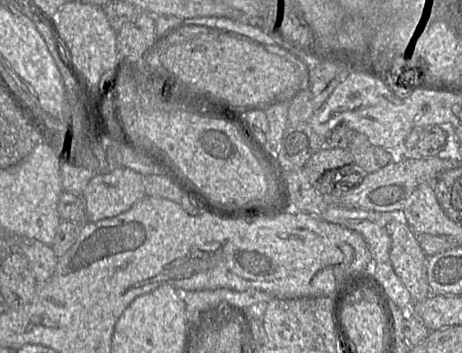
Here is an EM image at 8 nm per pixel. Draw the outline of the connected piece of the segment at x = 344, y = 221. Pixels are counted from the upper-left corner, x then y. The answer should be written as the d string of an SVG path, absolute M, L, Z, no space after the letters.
M329 205L318 217L361 234L375 262L390 261L391 238L387 224L395 218L401 218L401 211L376 212Z

